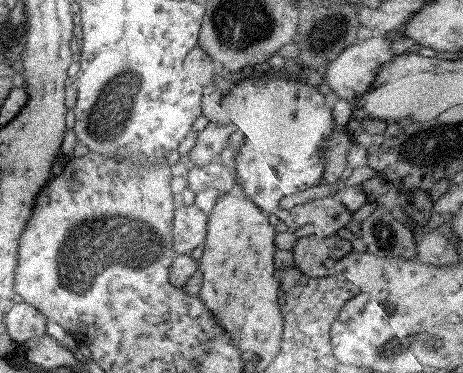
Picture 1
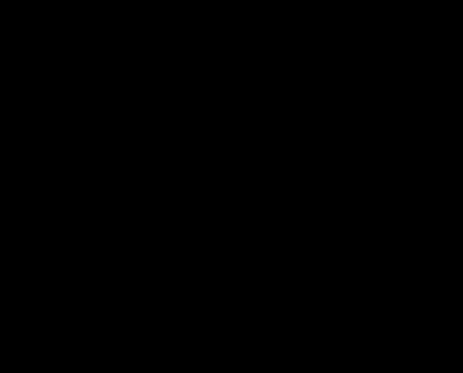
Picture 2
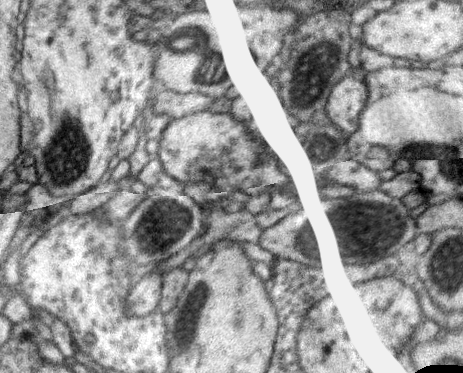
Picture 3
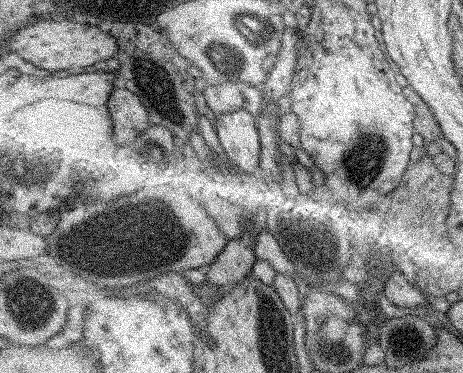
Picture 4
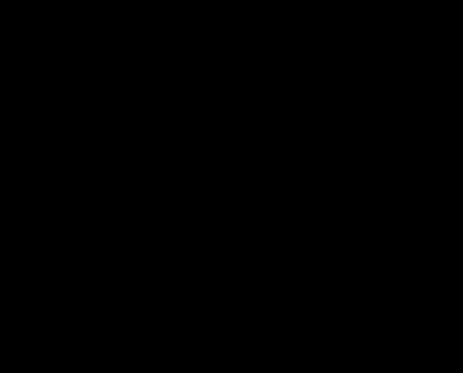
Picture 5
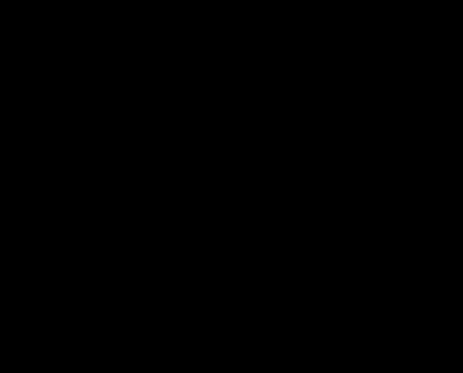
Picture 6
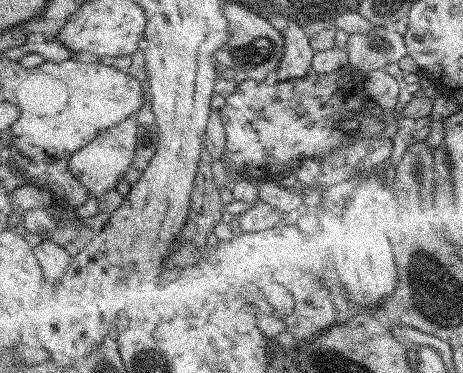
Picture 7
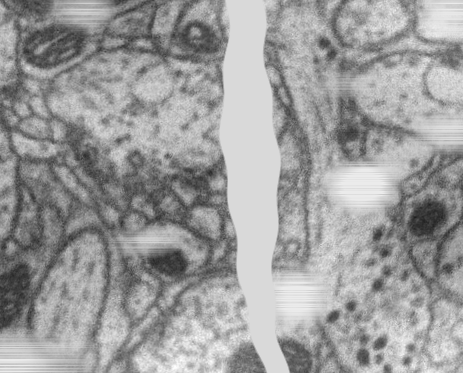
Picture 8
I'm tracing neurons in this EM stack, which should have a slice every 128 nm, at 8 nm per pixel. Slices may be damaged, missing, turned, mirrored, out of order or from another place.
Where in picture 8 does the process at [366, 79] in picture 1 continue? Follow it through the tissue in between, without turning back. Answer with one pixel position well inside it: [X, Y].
[395, 156]

